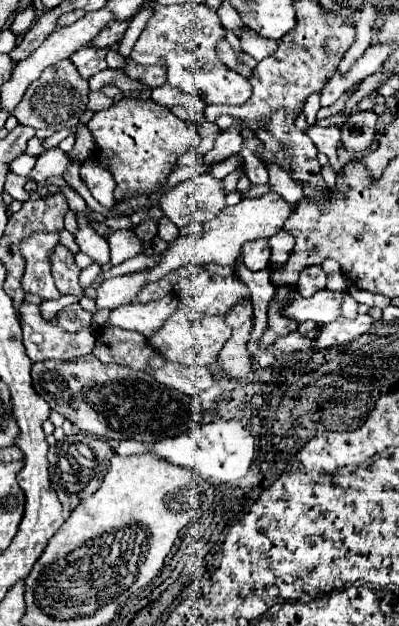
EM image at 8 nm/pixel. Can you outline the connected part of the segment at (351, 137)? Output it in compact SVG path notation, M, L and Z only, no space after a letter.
M373 111L351 113L349 119L341 125L341 145L347 151L363 153L373 143L375 123L377 123L377 115Z

